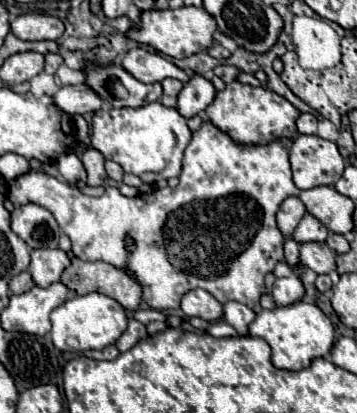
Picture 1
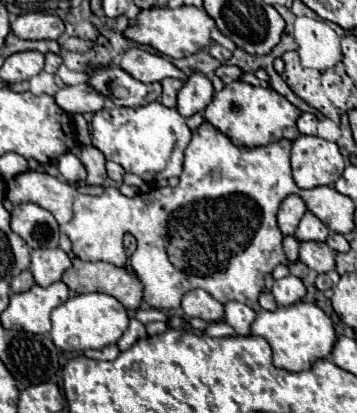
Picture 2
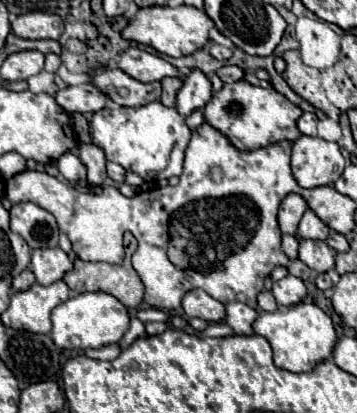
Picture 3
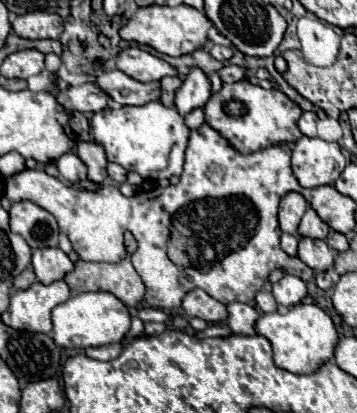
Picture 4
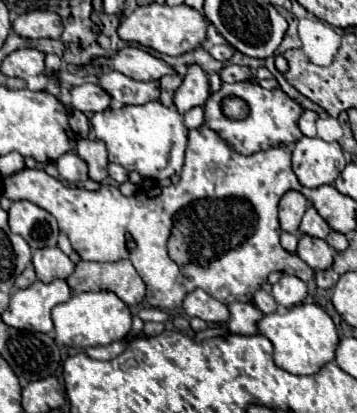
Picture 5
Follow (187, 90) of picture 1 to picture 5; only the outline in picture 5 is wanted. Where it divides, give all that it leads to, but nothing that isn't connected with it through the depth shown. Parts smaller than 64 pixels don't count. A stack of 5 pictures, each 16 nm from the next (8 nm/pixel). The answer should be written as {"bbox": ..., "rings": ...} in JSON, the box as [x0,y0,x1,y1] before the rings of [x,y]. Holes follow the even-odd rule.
{"bbox":[174,64,210,112],"rings":[[[190,64],[188,72],[182,80],[182,86],[174,92],[174,104],[178,112],[186,112],[192,106],[200,106],[210,96],[208,76],[198,64]]]}

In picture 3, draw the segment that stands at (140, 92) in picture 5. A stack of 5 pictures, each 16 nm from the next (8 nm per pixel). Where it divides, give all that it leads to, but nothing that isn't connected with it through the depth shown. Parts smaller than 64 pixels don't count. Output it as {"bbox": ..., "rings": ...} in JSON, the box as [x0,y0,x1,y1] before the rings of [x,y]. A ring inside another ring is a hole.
{"bbox":[96,70,160,106],"rings":[[[118,70],[102,72],[102,76],[96,76],[98,88],[102,88],[114,102],[120,106],[144,106],[148,102],[154,102],[160,98],[160,82],[138,82],[126,74],[118,76]],[[104,76],[110,78],[104,78]]]}

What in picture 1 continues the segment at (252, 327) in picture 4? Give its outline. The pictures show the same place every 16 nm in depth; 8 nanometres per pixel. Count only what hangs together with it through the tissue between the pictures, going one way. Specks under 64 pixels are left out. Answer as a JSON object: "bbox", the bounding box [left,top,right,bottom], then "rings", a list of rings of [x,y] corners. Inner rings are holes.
{"bbox":[224,302,256,336],"rings":[[[240,302],[224,304],[224,320],[242,336],[248,334],[248,326],[254,318],[256,318],[256,312],[250,310],[246,304],[240,304]]]}

